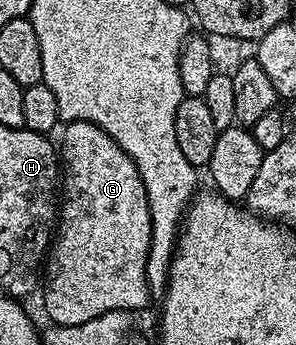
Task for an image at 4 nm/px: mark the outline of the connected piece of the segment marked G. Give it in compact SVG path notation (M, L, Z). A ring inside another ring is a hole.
M69 122L59 131L60 142L58 138L58 158L62 163L62 201L58 206L58 225L54 230L54 237L50 243L50 249L46 254L46 270L48 266L48 275L43 275L42 290L44 286L44 310L48 313L48 322L58 326L77 326L84 324L88 320L94 320L95 317L102 316L103 313L114 312L115 310L126 310L137 312L150 299L148 281L146 280L146 260L150 252L150 204L146 200L146 188L142 184L142 176L138 176L138 168L126 152L114 139L102 128L98 128L92 122Z

